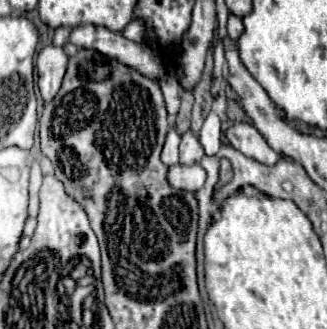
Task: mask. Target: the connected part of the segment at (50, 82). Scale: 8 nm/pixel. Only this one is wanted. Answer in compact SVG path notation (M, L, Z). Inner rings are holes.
M45 46L37 56L37 72L39 72L39 90L45 102L51 102L61 88L63 76L67 68L67 54L63 48Z

